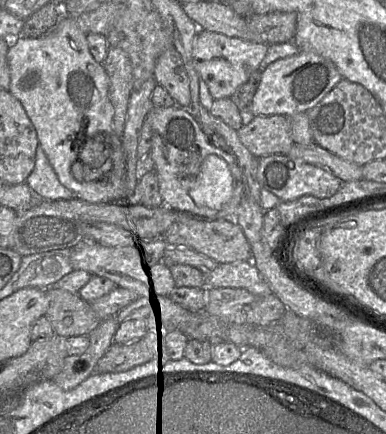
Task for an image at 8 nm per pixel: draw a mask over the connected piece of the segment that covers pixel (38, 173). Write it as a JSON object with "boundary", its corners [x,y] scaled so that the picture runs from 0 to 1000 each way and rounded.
{"boundary":[[[101,332],[91,355],[88,389],[65,422],[104,461],[171,463],[189,459],[189,447],[155,422],[117,350]]]}

